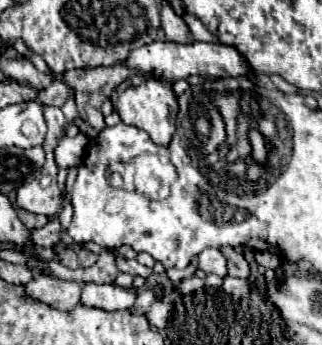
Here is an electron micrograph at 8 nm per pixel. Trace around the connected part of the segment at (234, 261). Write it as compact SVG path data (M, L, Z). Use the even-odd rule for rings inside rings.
M227 248L223 254L225 254L227 262L229 262L229 276L237 276L237 278L249 278L249 274L251 274L249 262L243 258L243 254L239 252L239 250Z

